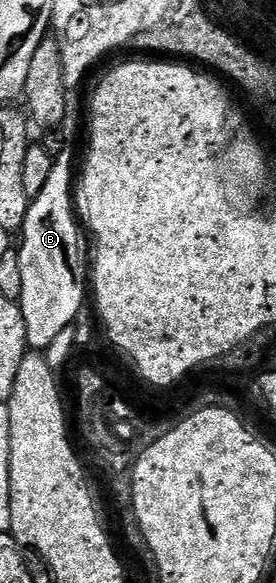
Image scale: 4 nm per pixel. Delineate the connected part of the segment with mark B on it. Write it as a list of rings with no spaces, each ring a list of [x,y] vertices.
[[[64,151],[55,157],[53,171],[49,171],[49,179],[45,187],[36,197],[30,198],[30,205],[21,228],[23,242],[18,242],[17,252],[21,263],[21,295],[17,302],[23,322],[28,346],[35,351],[45,351],[61,335],[61,331],[71,329],[76,324],[78,314],[83,309],[83,285],[79,282],[79,273],[75,264],[79,261],[79,233],[81,225],[77,220],[73,204],[73,173],[71,177],[70,152]]]

